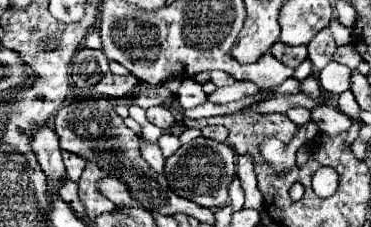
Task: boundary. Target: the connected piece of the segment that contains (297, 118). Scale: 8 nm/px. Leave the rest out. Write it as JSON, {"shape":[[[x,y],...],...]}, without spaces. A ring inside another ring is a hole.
{"shape":[[[289,108],[285,114],[287,114],[287,118],[289,118],[291,122],[295,122],[297,126],[301,126],[301,124],[305,124],[305,122],[311,120],[311,114],[309,114],[307,108]]]}

